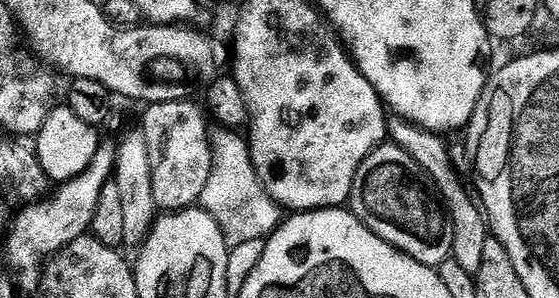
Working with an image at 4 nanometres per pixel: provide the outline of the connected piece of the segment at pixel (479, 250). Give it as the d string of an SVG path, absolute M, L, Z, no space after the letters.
M395 116L389 122L389 138L394 145L402 146L405 152L409 152L413 156L413 160L417 160L421 164L421 168L425 168L428 176L434 178L439 186L439 191L443 193L455 225L455 239L451 249L454 261L459 262L472 276L478 275L485 260L485 244L489 237L489 223L484 211L476 203L476 207L471 203L471 198L467 195L467 190L463 187L458 172L451 167L451 158L447 155L442 140L439 139L442 137L415 125L414 122L407 121L406 118Z

